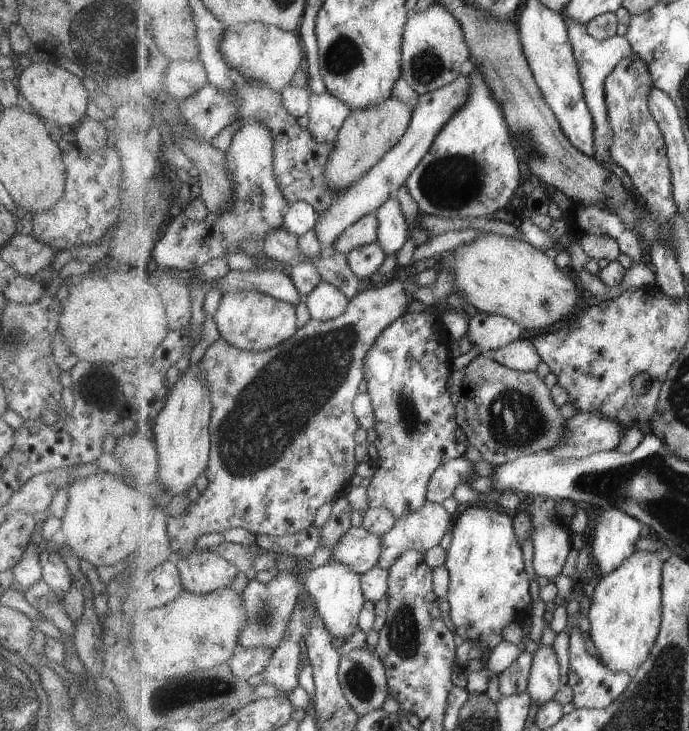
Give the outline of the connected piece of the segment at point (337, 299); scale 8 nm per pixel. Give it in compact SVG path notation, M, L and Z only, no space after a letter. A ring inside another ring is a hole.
M322 282L305 298L312 319L329 321L347 311L350 299L333 284Z

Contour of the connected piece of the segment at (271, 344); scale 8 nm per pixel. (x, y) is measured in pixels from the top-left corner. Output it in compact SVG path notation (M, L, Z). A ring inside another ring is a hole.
M242 289L225 293L213 318L220 338L247 351L270 350L298 332L296 306L257 290Z

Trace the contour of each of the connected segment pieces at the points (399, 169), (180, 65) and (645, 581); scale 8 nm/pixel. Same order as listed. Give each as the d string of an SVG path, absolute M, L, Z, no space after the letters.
M460 75L453 83L437 91L419 95L412 124L401 141L392 150L389 150L376 166L373 166L361 179L345 190L327 211L317 215L313 231L322 248L333 246L347 228L361 221L366 215L376 212L392 198L401 186L407 183L413 170L431 151L431 146L440 135L441 130L466 103L468 89L468 76Z
M198 59L170 62L162 80L163 88L177 100L195 95L208 83L208 73L203 62Z
M638 550L623 562L621 568L617 568L615 572L602 577L594 589L588 604L588 619L590 620L588 635L597 648L598 659L613 672L635 674L641 664L649 658L649 654L651 654L660 635L663 618L663 566L666 562L663 554Z

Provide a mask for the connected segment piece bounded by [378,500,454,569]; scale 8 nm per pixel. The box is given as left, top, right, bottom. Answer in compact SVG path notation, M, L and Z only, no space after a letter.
M427 500L422 505L422 508L410 511L403 515L401 519L397 519L395 527L389 533L382 536L383 551L378 566L383 569L391 569L391 566L394 566L396 561L407 550L416 548L416 550L426 553L438 546L447 535L447 532L453 528L453 520L453 514L449 514L443 504Z

